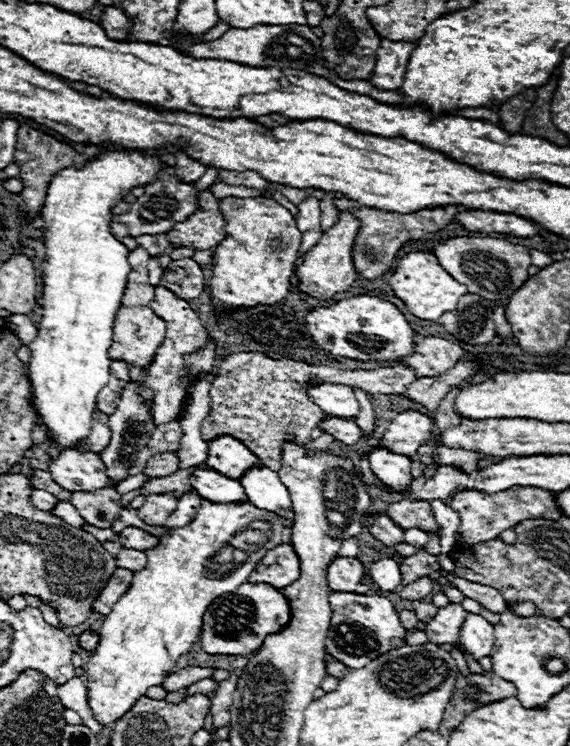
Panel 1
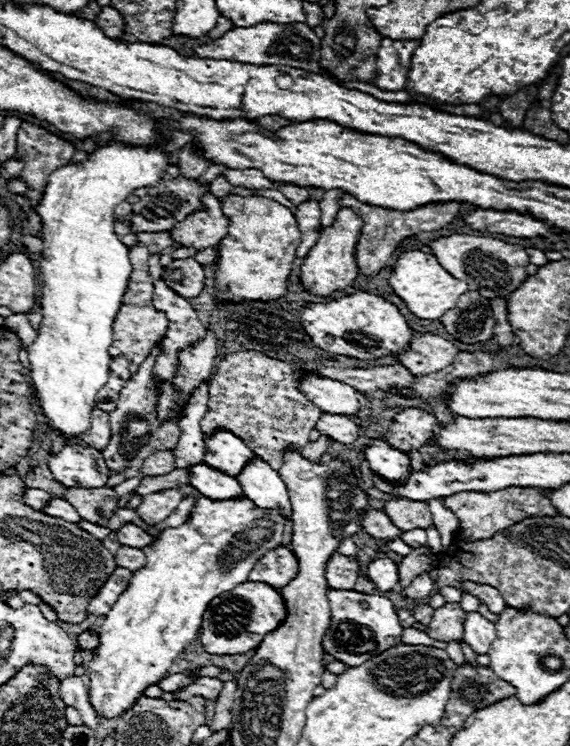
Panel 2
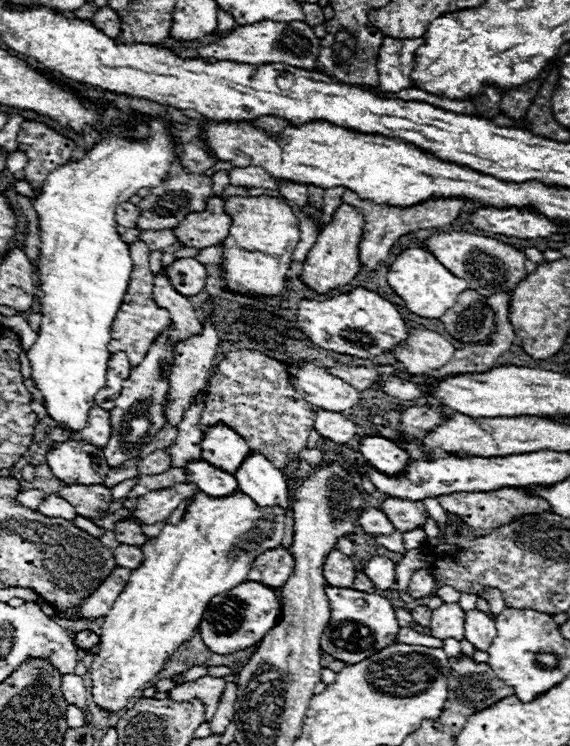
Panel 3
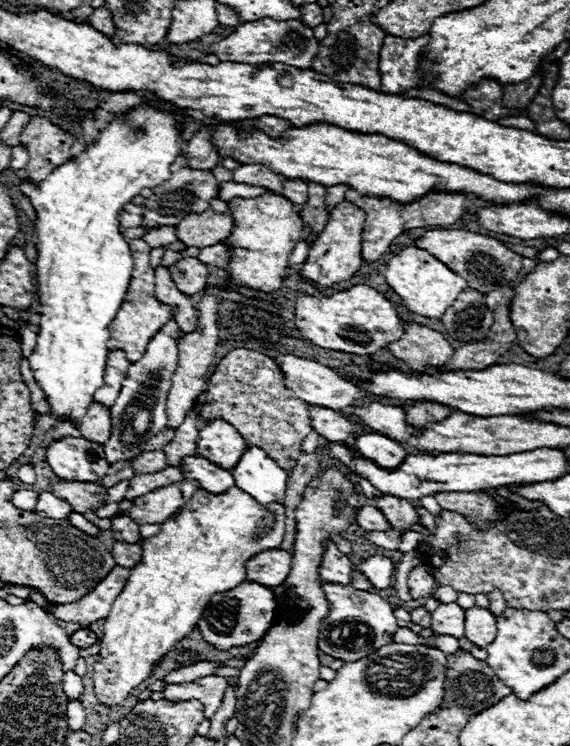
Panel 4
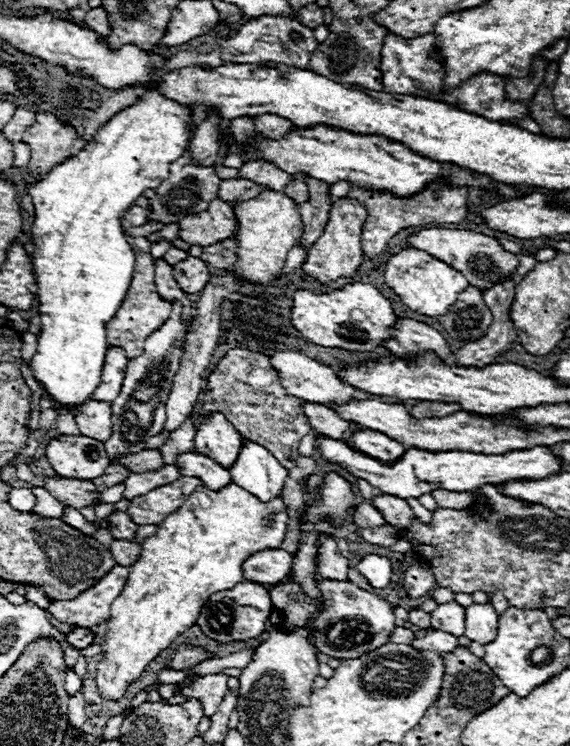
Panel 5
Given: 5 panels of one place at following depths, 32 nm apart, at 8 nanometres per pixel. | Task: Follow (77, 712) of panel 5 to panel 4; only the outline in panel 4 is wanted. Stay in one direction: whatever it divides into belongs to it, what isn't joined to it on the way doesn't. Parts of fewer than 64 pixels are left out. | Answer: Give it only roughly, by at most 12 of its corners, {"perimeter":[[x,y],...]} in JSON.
{"perimeter":[[82,700],[68,702],[68,724],[78,730],[86,724]]}

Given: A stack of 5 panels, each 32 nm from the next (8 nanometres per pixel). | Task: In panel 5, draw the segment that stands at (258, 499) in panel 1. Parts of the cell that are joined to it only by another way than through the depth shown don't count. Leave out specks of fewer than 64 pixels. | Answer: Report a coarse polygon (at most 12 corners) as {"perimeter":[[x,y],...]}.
{"perimeter":[[246,440],[228,468],[262,502],[282,494],[288,470]]}

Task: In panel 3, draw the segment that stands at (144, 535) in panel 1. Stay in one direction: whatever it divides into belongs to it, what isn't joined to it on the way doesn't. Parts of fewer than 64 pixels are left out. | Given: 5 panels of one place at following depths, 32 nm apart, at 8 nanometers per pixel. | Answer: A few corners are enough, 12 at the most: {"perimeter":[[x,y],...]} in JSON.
{"perimeter":[[118,520],[114,538],[130,546],[148,540],[134,520]]}

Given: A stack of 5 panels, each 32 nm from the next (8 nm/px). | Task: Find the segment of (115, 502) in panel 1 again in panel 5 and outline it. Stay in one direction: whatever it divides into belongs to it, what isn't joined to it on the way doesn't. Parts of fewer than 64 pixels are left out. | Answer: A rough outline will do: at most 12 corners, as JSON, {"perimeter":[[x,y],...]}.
{"perimeter":[[46,476],[44,488],[60,502],[84,508],[96,500],[90,480]]}

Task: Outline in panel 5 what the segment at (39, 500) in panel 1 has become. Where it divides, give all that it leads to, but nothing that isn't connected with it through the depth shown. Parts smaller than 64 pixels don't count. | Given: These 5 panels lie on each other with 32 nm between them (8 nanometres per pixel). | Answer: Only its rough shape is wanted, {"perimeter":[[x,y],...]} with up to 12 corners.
{"perimeter":[[12,488],[8,504],[32,512],[36,496],[28,488]]}

